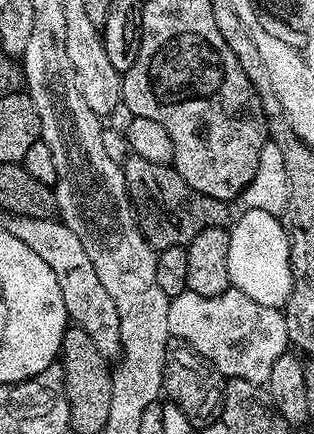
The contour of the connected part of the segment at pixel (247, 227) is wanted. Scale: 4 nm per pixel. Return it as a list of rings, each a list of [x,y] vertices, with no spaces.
[[[244,209],[228,229],[227,274],[230,285],[263,306],[284,309],[293,289],[293,267],[289,257],[289,235],[280,219],[267,210]]]

